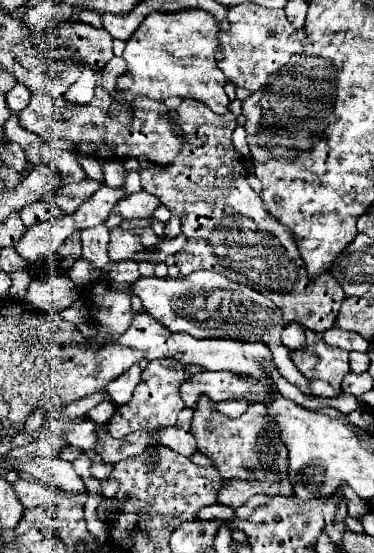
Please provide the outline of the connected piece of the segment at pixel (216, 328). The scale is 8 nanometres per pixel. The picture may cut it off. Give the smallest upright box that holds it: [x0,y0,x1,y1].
[128,271,314,397]

